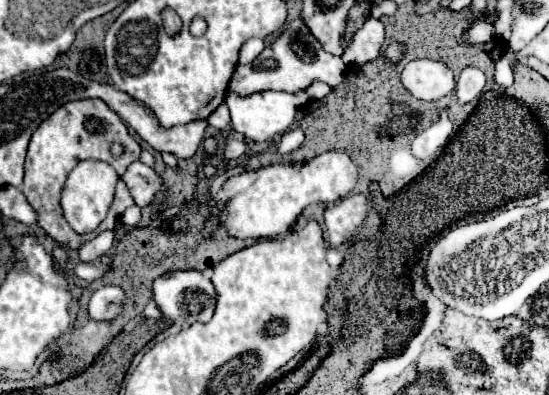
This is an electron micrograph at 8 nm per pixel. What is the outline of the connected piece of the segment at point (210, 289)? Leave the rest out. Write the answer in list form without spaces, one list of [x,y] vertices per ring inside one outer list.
[[[176,271],[176,273],[166,273],[164,277],[158,277],[154,281],[154,301],[164,313],[164,317],[172,321],[186,321],[188,325],[196,323],[208,323],[212,319],[212,313],[216,309],[218,293],[212,285],[212,281],[202,273],[202,271]]]

